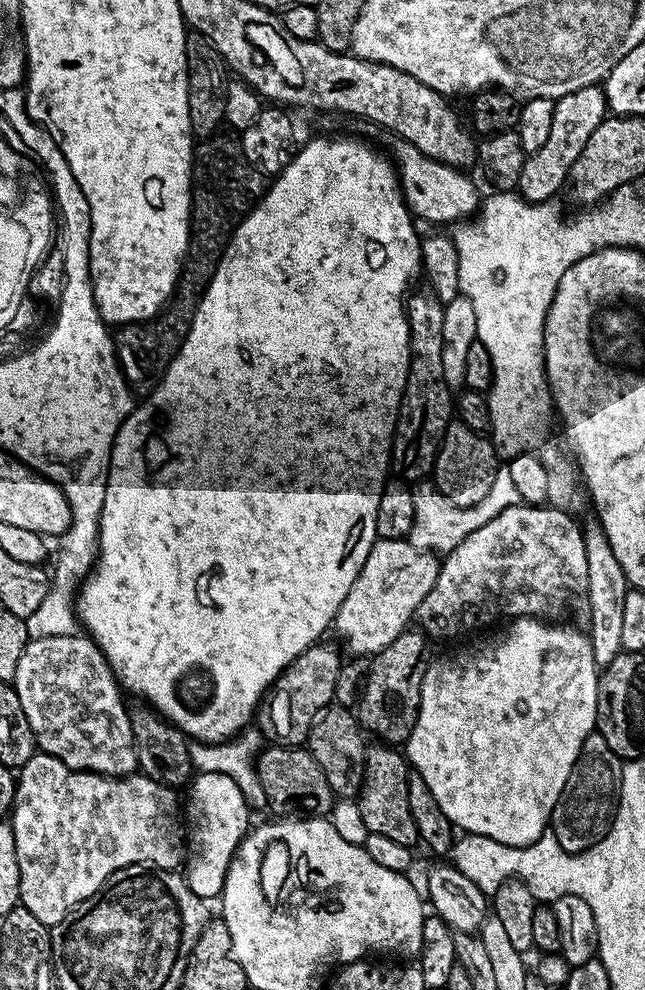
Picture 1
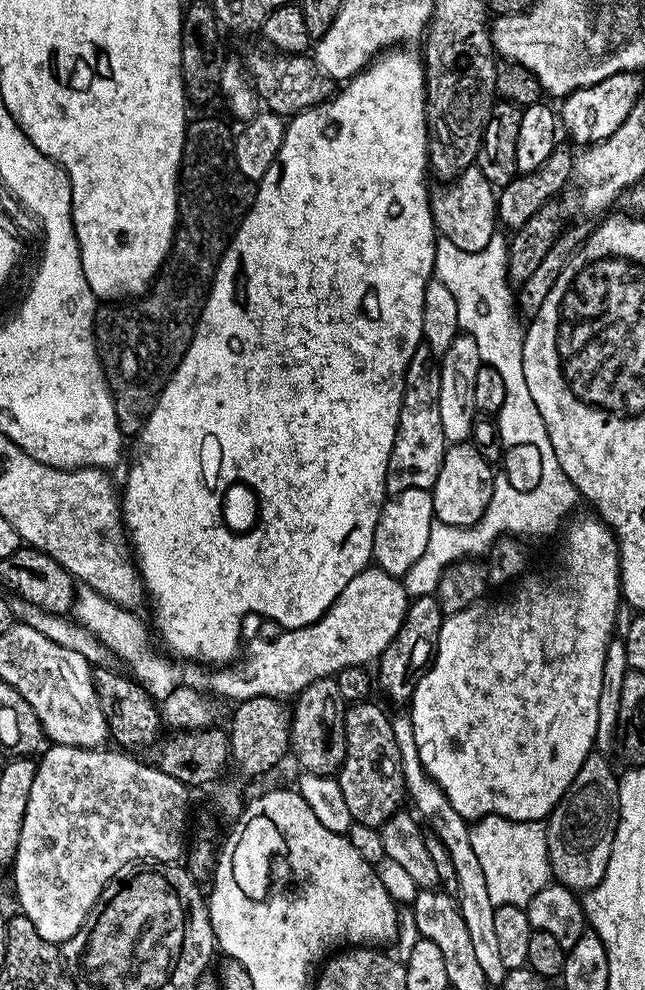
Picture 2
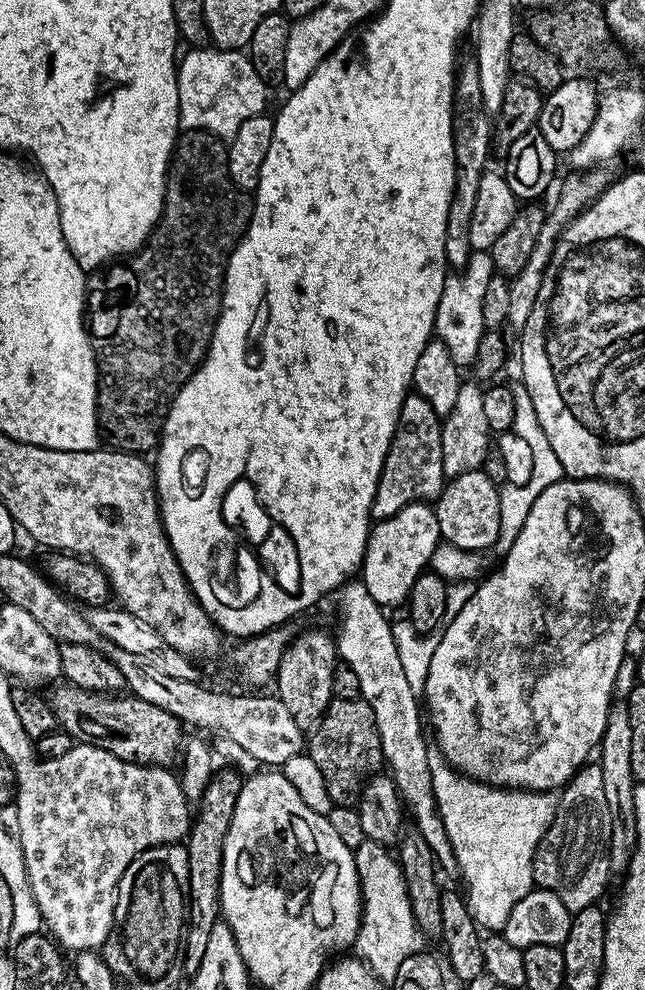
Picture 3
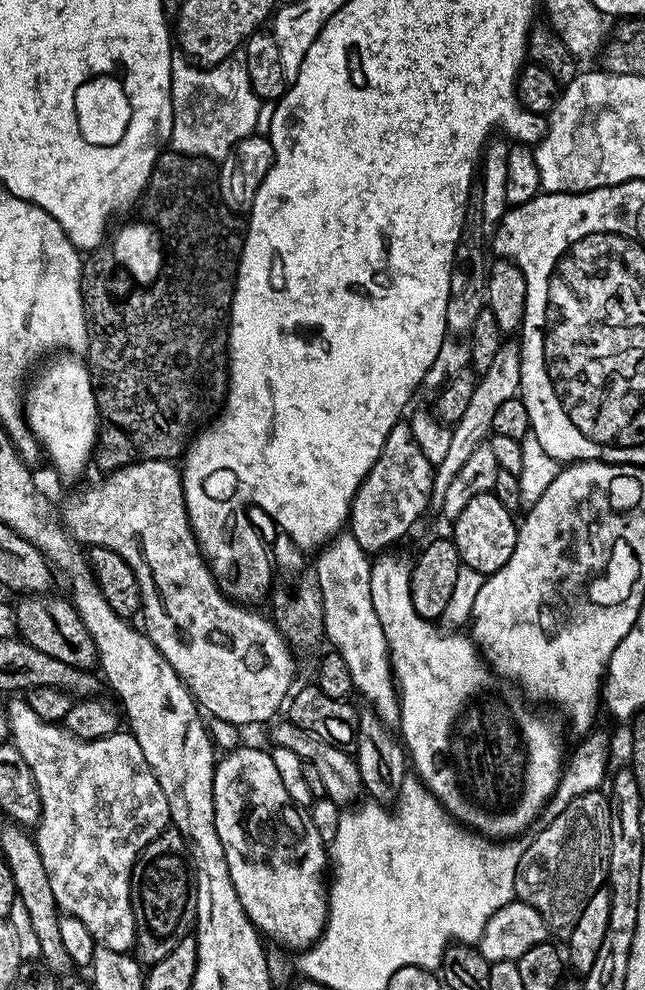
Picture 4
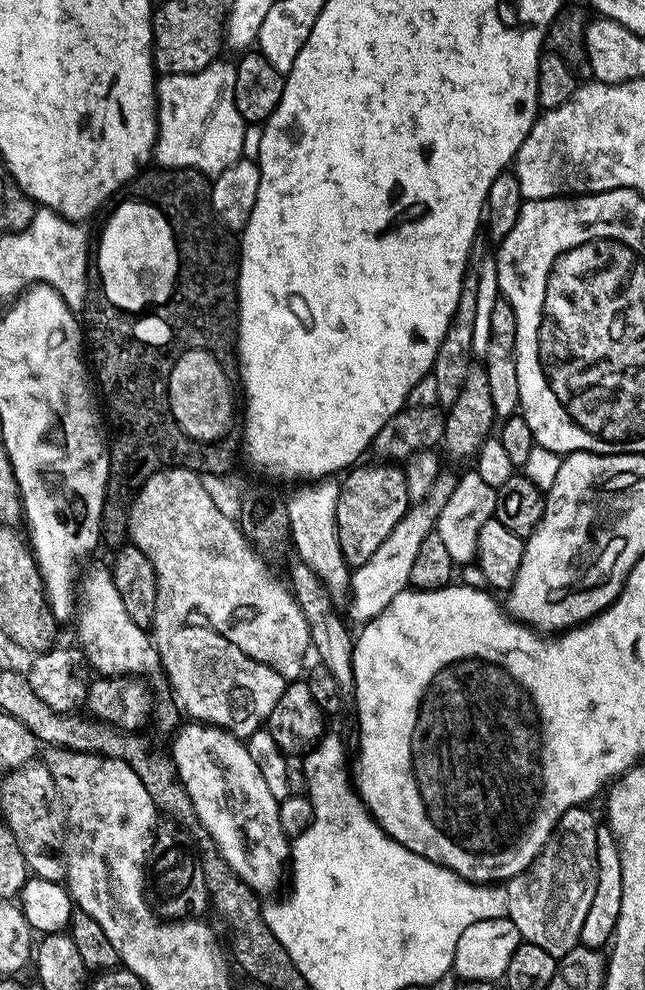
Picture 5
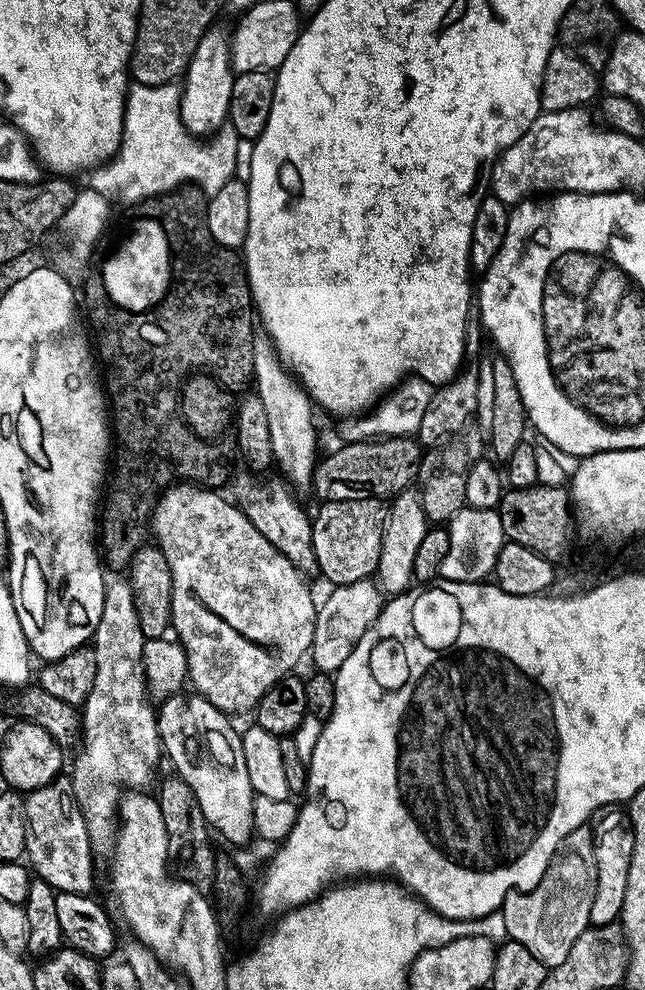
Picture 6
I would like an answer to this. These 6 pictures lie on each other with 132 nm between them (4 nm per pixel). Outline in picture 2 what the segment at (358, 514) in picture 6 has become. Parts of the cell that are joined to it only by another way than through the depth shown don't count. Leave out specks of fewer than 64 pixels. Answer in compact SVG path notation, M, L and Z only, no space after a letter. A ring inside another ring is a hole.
M426 346L416 348L414 358L410 358L406 370L394 446L388 459L388 473L384 486L389 493L395 494L415 488L430 490L438 478L438 470L442 470L446 441L442 434L442 421L438 415L439 385L440 366L437 353L431 352Z

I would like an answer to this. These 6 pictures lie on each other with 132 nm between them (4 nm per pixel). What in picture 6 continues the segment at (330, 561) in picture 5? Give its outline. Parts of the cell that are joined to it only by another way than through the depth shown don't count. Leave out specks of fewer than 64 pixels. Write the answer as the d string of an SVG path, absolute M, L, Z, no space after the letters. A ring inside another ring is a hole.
M258 338L254 342L254 384L255 395L262 398L266 418L270 422L270 446L275 467L280 467L279 475L287 480L293 489L312 487L312 473L317 463L316 432L312 429L313 401L300 387L299 381L292 375L283 360L276 355L271 340Z

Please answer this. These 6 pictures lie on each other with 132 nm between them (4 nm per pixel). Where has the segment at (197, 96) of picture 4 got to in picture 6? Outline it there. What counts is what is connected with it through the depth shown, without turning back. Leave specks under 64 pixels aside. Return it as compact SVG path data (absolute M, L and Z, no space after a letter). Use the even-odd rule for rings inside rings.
M131 83L127 98L124 101L124 118L122 138L119 150L110 161L93 169L88 178L89 187L92 187L104 198L112 196L118 200L134 200L146 195L159 194L164 188L172 190L185 184L191 184L203 190L207 196L218 194L226 182L235 177L238 166L238 156L242 142L231 125L226 124L219 132L213 135L209 142L202 141L185 130L181 121L180 102L181 87L177 83L146 86L145 84Z

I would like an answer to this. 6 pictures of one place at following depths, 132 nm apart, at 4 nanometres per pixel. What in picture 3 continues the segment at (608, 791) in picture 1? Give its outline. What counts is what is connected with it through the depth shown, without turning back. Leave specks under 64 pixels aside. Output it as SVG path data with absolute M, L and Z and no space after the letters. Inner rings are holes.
M589 762L578 769L559 793L554 822L534 854L532 879L535 887L558 894L573 914L593 907L608 888L608 876L613 875L611 841L612 815L606 803L602 770L599 763Z

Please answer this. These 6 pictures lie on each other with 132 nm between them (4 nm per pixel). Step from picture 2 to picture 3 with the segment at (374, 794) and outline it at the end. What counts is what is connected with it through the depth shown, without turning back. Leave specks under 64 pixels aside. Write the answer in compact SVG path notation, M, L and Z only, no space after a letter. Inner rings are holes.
M362 698L332 699L307 741L306 752L324 771L326 790L330 790L333 805L342 807L353 807L357 803L362 781L377 775L385 767L378 722L374 722L374 710L370 710L370 706Z

